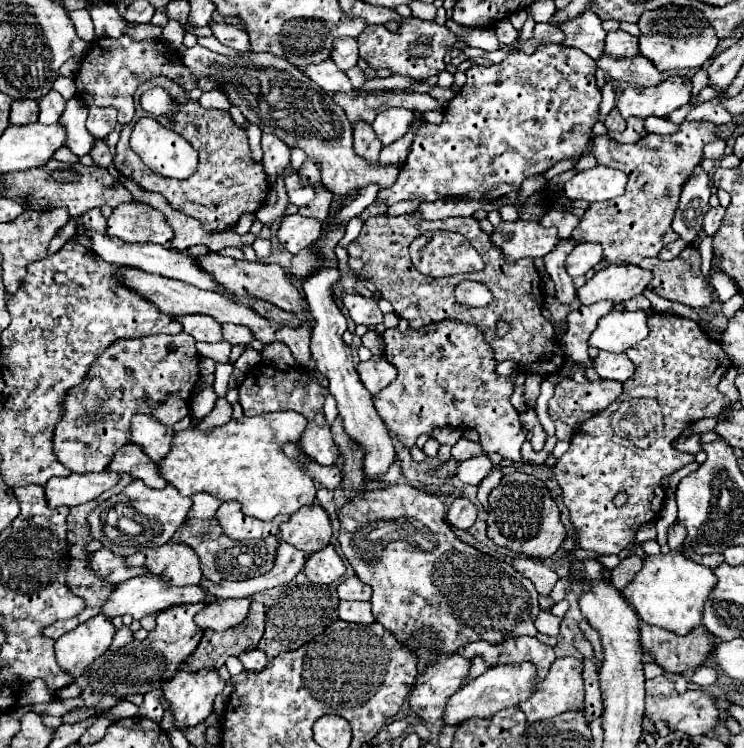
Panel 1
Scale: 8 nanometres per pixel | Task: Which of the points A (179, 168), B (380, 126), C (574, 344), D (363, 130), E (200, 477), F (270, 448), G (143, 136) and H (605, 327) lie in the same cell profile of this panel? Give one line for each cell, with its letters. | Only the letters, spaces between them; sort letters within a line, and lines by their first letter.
A G
B
C
D
E F
H

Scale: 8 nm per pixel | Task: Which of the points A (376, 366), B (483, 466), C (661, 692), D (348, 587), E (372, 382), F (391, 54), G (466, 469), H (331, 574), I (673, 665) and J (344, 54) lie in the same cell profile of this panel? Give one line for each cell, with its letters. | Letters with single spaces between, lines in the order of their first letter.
A E
B G
C
D
F
H
I
J

